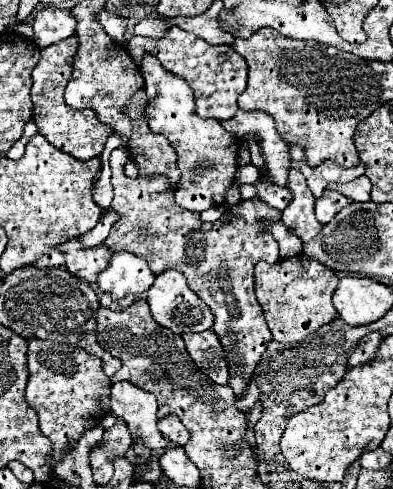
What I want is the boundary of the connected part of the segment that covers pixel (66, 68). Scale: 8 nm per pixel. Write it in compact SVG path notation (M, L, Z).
M68 37L64 41L58 41L54 45L48 45L42 49L40 63L32 71L32 103L34 103L34 121L38 125L38 131L60 151L72 155L74 159L86 161L92 157L98 157L104 151L106 139L112 135L112 129L108 125L96 121L88 109L76 111L68 109L64 103L64 89L72 75L72 57L76 53L76 37Z

